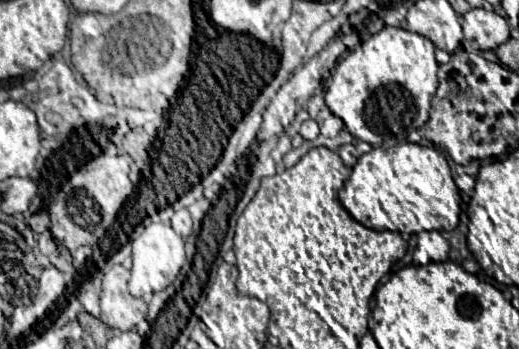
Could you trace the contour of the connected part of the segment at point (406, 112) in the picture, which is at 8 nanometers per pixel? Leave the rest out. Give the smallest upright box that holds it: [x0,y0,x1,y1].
[325,26,437,146]

